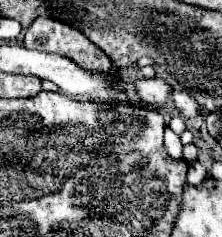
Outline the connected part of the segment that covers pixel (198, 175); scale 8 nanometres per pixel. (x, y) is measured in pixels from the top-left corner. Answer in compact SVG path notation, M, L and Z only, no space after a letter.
M200 162L190 164L190 170L188 170L188 184L190 184L190 186L198 186L204 178L206 178L206 168L204 168L204 164L200 164Z

